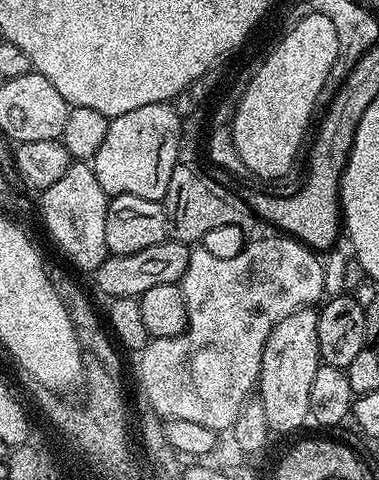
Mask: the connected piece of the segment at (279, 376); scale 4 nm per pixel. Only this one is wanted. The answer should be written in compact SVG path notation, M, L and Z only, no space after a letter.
M315 307L303 308L278 322L270 330L270 338L266 338L266 346L262 350L262 366L258 381L258 399L265 411L266 422L273 433L296 432L303 424L309 423L310 385L314 382L314 374L318 374L321 366L318 350L318 312Z

